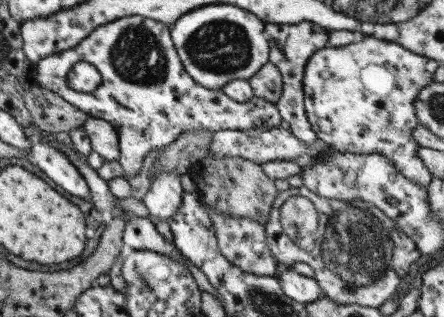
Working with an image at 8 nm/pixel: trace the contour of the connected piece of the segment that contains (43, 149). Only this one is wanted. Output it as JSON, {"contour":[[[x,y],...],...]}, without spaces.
{"contour":[[[39,138],[32,140],[31,144],[31,161],[45,172],[45,176],[49,176],[57,186],[61,186],[69,194],[77,198],[89,199],[88,182],[77,170],[77,166],[71,162],[69,156],[62,154],[58,149]]]}

